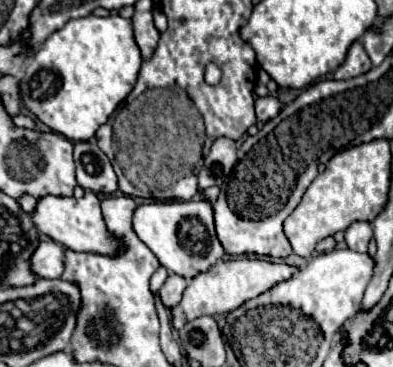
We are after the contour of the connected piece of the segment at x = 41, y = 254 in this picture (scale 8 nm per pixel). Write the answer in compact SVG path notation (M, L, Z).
M44 239L38 243L36 251L32 253L30 267L36 277L44 279L58 279L64 271L64 247L52 239Z

